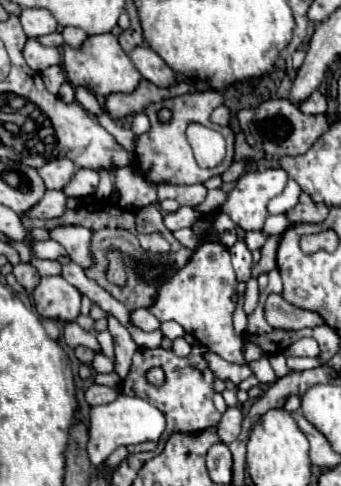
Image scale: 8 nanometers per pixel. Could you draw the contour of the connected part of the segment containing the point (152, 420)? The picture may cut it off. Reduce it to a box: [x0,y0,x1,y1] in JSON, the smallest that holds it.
[87,394,167,466]

